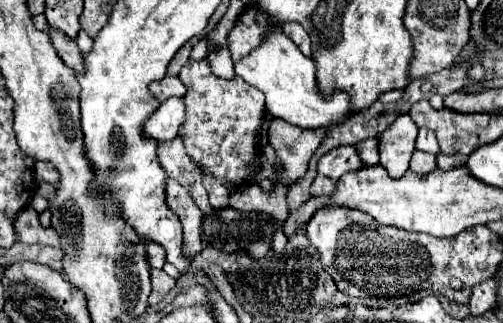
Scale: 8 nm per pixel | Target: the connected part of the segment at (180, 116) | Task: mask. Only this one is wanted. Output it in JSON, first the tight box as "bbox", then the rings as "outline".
{"bbox":[142,98,186,142],"outline":[[[168,98],[160,104],[160,108],[142,124],[142,136],[146,140],[166,142],[178,136],[178,128],[182,126],[186,116],[182,98]]]}

